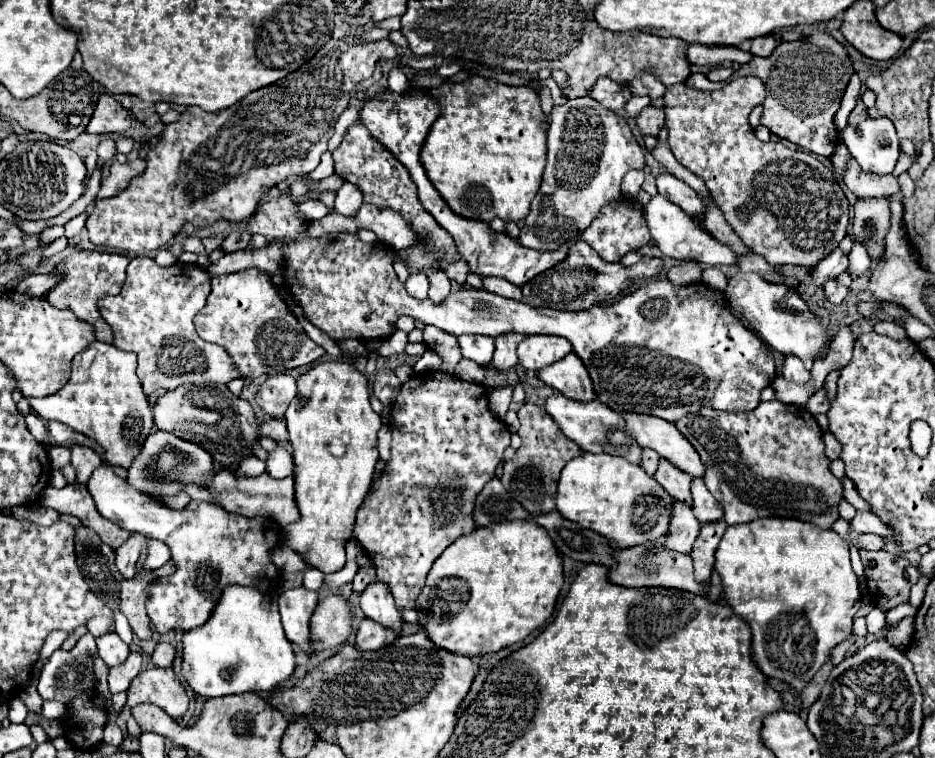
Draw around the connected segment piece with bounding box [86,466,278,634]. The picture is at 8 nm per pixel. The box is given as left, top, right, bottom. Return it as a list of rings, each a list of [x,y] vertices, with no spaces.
[[[100,466],[86,486],[104,518],[128,532],[160,540],[170,548],[176,572],[166,578],[156,578],[146,602],[146,612],[160,634],[168,630],[186,632],[202,626],[228,584],[258,586],[258,580],[266,574],[278,574],[278,568],[270,560],[278,532],[268,530],[262,518],[224,512],[220,506],[214,506],[214,502],[200,500],[190,500],[182,510],[166,508],[156,498],[150,498],[150,494],[130,488],[130,484],[108,466]]]

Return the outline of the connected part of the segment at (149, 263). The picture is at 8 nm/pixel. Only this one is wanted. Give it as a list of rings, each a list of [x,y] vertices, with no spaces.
[[[134,258],[128,264],[128,278],[118,296],[104,296],[98,300],[98,310],[102,318],[112,326],[114,332],[114,346],[126,352],[134,352],[138,356],[138,378],[146,394],[154,390],[174,390],[186,382],[186,374],[202,376],[208,382],[228,384],[234,378],[242,378],[240,370],[234,366],[234,360],[222,346],[204,342],[196,330],[192,318],[204,308],[206,298],[210,294],[210,276],[204,268],[196,264],[174,264],[170,268],[158,266],[152,258]]]

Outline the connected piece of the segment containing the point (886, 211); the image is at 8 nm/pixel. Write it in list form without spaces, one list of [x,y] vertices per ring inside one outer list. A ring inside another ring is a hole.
[[[882,198],[882,200],[856,200],[856,206],[854,206],[854,222],[852,222],[854,238],[860,240],[868,248],[868,254],[874,260],[878,260],[884,254],[884,236],[890,228],[890,206],[888,204],[890,202]]]

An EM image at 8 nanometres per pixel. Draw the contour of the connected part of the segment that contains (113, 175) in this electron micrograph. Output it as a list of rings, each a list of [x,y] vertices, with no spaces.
[[[116,158],[110,160],[110,174],[102,180],[96,200],[116,196],[124,186],[130,184],[130,180],[134,180],[134,176],[140,176],[144,170],[146,170],[146,160],[142,160],[142,158],[136,158],[126,164],[120,164]]]

